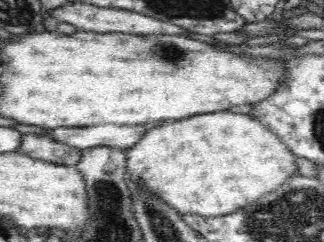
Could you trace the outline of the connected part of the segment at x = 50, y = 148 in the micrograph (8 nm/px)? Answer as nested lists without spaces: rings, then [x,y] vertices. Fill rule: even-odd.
[[[30,133],[22,135],[22,147],[19,153],[28,155],[33,159],[42,159],[52,164],[76,166],[80,163],[84,151],[67,144],[56,142],[47,136]]]

